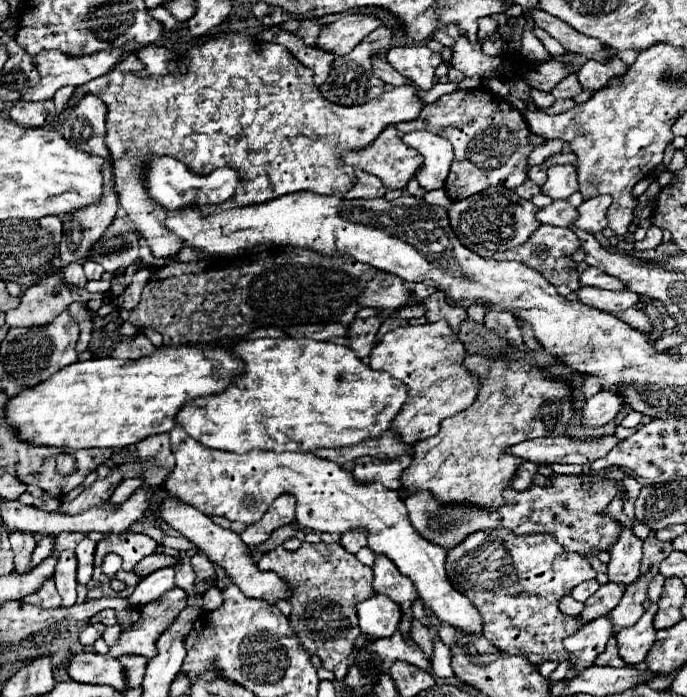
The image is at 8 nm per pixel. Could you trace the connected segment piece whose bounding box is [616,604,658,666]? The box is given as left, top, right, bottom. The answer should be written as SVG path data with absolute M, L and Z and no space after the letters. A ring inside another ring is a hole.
M650 604L644 612L644 616L630 628L624 628L616 640L618 640L618 654L620 658L632 666L644 662L648 648L652 648L656 640L656 628L652 626L652 618L656 614L656 604Z

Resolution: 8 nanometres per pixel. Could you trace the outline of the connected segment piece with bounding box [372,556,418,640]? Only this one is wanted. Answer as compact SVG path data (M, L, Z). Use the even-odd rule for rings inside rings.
M376 556L376 564L374 564L374 590L378 594L386 594L390 600L394 600L396 604L400 604L402 608L402 620L398 630L402 632L402 636L410 638L410 630L412 630L412 604L418 598L418 594L414 592L414 586L410 584L410 580L406 580L406 576L402 576L398 572L398 568L394 568L394 562L386 560L384 556Z

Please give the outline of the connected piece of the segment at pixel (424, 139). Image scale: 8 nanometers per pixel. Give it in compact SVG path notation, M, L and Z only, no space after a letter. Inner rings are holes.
M426 130L408 132L406 136L402 136L402 140L424 156L424 164L416 176L418 184L428 192L444 188L446 176L450 172L450 164L454 160L450 142L442 136L426 132Z

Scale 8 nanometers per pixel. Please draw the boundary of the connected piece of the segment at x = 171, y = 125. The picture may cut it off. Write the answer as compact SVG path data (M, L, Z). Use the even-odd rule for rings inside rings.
M240 34L222 36L218 40L206 42L200 48L190 48L186 52L186 64L186 74L178 74L178 68L172 64L168 76L140 78L138 72L144 66L138 64L134 54L130 54L106 76L100 76L98 80L92 80L78 90L76 88L65 106L68 108L75 105L75 97L81 100L81 93L96 94L108 106L106 144L112 154L114 188L120 198L120 206L126 210L140 236L148 242L154 258L172 258L185 245L164 226L164 220L168 218L166 208L154 202L146 192L144 172L152 156L174 156L194 174L210 174L216 168L236 170L240 174L240 186L232 198L236 206L262 204L274 200L276 196L302 190L316 194L344 194L356 184L356 174L354 168L342 162L342 152L366 148L386 126L414 120L414 116L418 116L424 106L412 84L392 88L390 92L384 92L382 96L354 108L330 104L326 98L322 98L320 90L312 82L312 72L294 60L294 56L290 56L284 46L262 44L262 48L256 48L256 42L250 36L246 38Z

